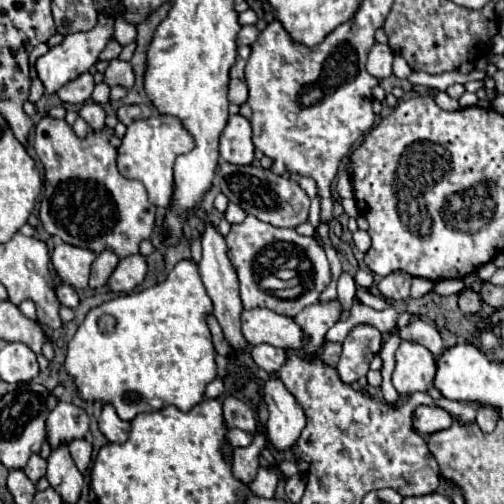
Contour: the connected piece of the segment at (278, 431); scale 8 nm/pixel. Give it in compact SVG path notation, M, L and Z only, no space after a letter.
M278 377L264 385L264 403L268 407L268 439L278 449L290 449L306 425L306 415L298 399L284 387Z

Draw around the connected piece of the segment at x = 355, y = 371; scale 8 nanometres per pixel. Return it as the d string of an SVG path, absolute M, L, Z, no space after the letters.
M356 325L348 333L344 341L344 351L336 365L336 373L342 379L342 383L352 385L368 373L370 361L380 351L380 339L380 331L370 325Z

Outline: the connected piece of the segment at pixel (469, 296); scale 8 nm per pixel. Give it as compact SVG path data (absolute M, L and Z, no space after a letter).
M464 289L460 293L458 305L460 305L460 309L462 309L464 315L476 315L480 311L480 307L482 307L482 299L480 299L478 293L474 293L470 289Z

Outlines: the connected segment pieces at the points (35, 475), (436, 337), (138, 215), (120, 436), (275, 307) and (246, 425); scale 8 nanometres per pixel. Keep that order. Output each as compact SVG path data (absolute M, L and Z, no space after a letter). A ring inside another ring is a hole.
M32 455L28 465L24 467L24 473L36 483L40 477L46 475L46 461L40 457L40 455Z
M421 319L411 322L408 327L400 329L398 335L400 335L401 339L416 341L416 343L424 345L424 347L432 353L432 357L434 357L436 361L438 361L440 355L444 353L444 343L442 343L442 337L440 337L440 333L436 331L436 327L424 323Z
M44 117L34 129L32 143L44 165L44 197L40 205L44 229L70 245L86 247L94 253L110 249L122 259L138 253L140 241L150 237L156 207L148 201L140 181L130 181L118 173L116 149L110 145L112 135L114 131L104 127L86 139L78 139L64 119Z
M106 403L100 415L100 431L104 433L104 437L112 443L124 443L130 435L130 423L122 421L114 409L114 405Z
M248 215L242 223L232 225L230 233L224 237L226 245L228 245L228 257L238 273L238 283L240 283L240 299L244 309L254 309L254 307L268 307L280 315L298 315L298 311L302 311L306 305L316 303L320 293L330 285L332 281L332 273L330 273L330 263L326 259L324 249L320 247L320 243L314 237L302 237L298 235L294 229L280 229L268 223L262 223L260 219L256 219L254 215ZM292 257L292 263L298 263L298 267L312 267L312 285L310 289L306 289L304 293L300 293L294 299L280 299L274 297L272 293L260 289L258 279L256 279L256 263L272 263L274 267L280 267L284 263L288 263Z
M228 395L224 399L224 421L226 421L228 429L238 427L242 431L250 431L252 429L252 435L258 433L256 413L244 401L240 401L238 397Z

